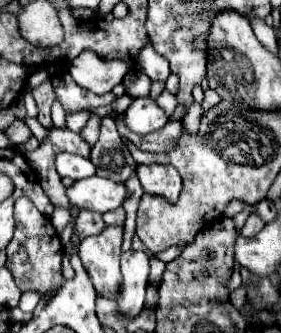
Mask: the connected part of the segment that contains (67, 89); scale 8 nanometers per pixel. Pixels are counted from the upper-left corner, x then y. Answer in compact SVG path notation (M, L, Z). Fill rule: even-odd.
M59 73L51 79L53 83L53 89L55 89L55 95L59 97L59 101L63 103L65 111L67 113L73 113L73 111L81 111L81 109L97 109L97 107L105 107L105 105L111 105L117 95L113 93L103 93L103 95L97 95L81 85L75 83L75 79L69 75L69 73Z

